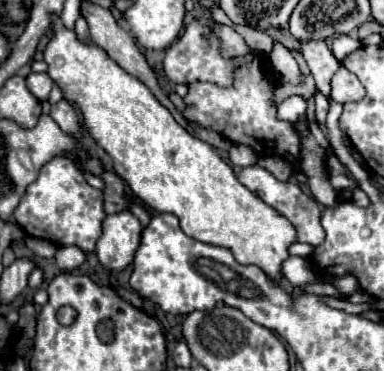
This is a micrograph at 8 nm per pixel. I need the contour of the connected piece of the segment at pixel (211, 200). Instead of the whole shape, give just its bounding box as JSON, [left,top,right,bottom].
[44,16,296,280]

